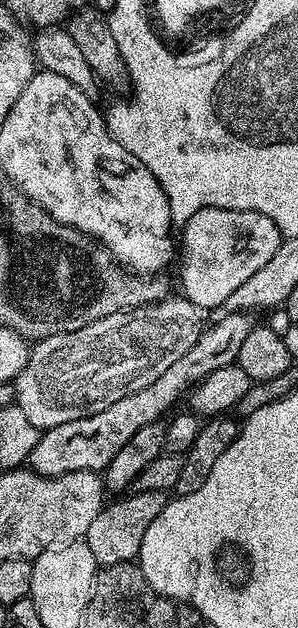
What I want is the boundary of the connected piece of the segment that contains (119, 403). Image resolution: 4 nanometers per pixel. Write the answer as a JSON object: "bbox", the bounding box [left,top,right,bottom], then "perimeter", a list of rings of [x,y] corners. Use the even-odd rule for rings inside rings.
{"bbox":[29,311,252,477],"perimeter":[[[239,311],[223,316],[223,321],[218,321],[215,325],[207,324],[196,343],[192,343],[192,347],[188,347],[188,351],[184,351],[184,355],[180,355],[180,359],[176,359],[176,363],[172,363],[172,367],[168,367],[168,371],[164,371],[164,375],[160,375],[156,383],[130,393],[124,399],[116,399],[116,403],[104,407],[104,411],[96,411],[96,415],[51,424],[39,436],[36,447],[32,447],[29,468],[41,477],[105,470],[106,465],[112,463],[116,451],[120,451],[120,447],[124,447],[124,443],[128,443],[128,439],[132,439],[132,435],[136,435],[140,427],[148,427],[148,423],[153,421],[162,421],[175,408],[173,405],[182,392],[185,394],[194,389],[206,376],[237,360],[240,343],[244,343],[252,325],[250,317],[249,312]]]}

